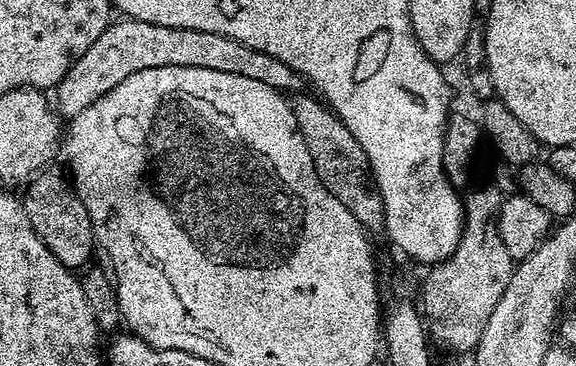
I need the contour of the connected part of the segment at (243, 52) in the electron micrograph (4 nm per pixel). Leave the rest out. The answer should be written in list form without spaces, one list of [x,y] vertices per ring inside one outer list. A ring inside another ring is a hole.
[[[121,17],[110,22],[108,27],[99,33],[95,45],[67,69],[67,73],[55,88],[55,107],[66,120],[73,120],[87,105],[95,105],[99,97],[111,93],[119,81],[127,81],[131,73],[143,69],[160,67],[190,67],[191,69],[215,69],[219,73],[235,73],[235,77],[251,77],[251,81],[260,81],[271,89],[282,93],[300,92],[303,77],[291,65],[283,65],[279,57],[263,53],[263,49],[251,49],[243,41],[223,37],[219,33],[207,33],[203,29],[186,27],[168,27],[155,25],[147,21]]]

